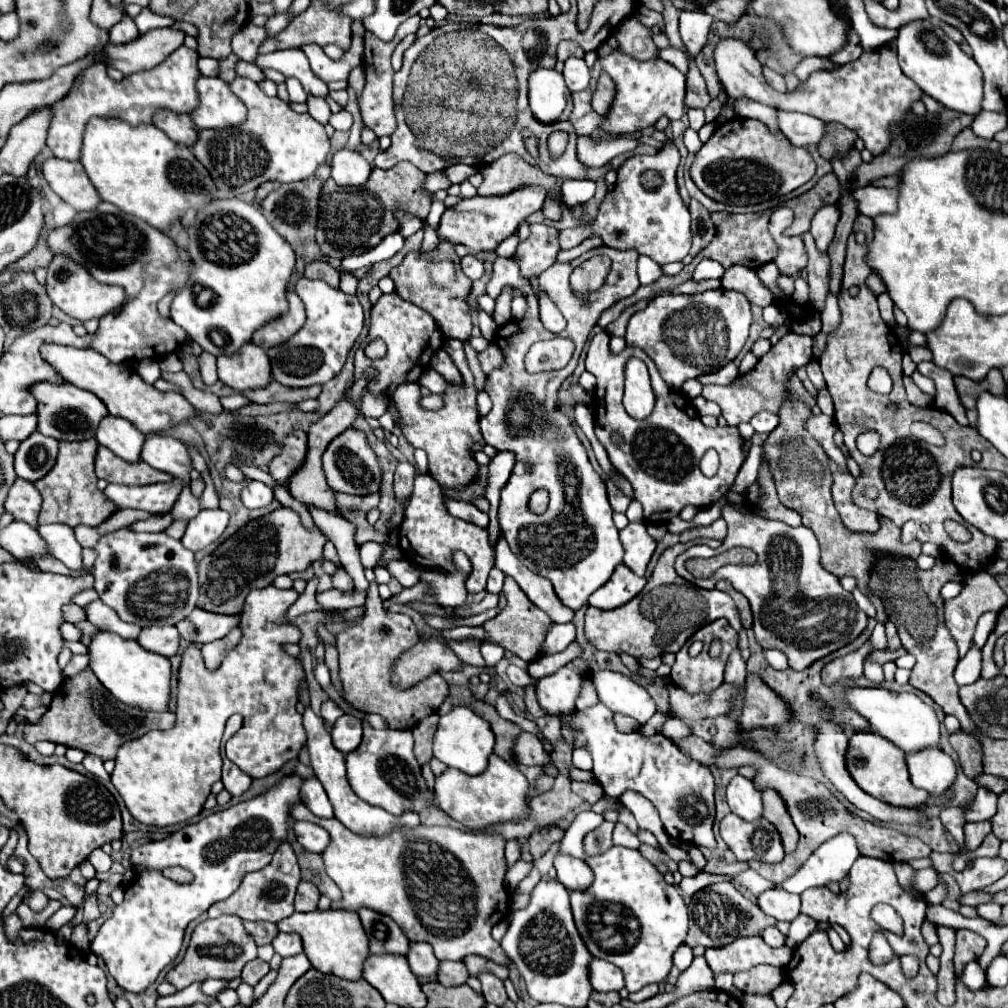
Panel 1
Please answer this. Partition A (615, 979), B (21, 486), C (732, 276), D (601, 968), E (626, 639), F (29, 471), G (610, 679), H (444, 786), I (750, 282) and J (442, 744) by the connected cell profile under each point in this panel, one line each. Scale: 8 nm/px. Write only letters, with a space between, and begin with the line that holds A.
A D
B
C I
E
F
G
H
J

